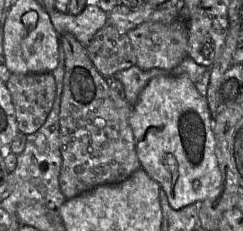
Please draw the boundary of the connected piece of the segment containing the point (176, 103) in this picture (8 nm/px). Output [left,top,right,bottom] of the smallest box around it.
[129,73,221,214]

